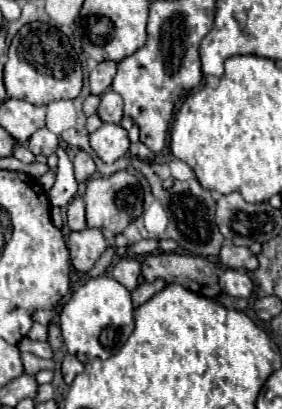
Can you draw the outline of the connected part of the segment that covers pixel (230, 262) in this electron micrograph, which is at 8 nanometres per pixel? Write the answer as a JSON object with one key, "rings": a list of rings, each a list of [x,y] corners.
{"rings":[[[236,245],[222,247],[220,263],[230,269],[246,269],[246,271],[254,271],[258,267],[258,259],[248,247],[236,247]]]}

